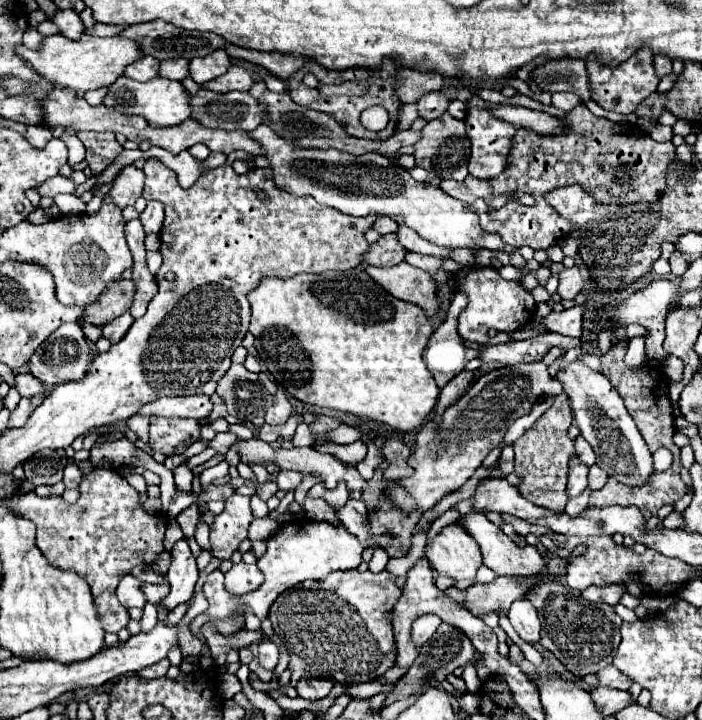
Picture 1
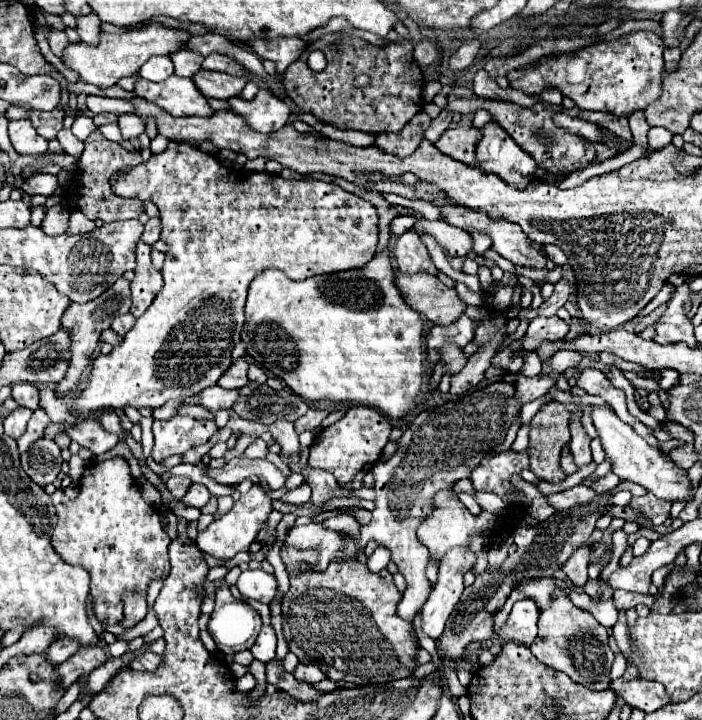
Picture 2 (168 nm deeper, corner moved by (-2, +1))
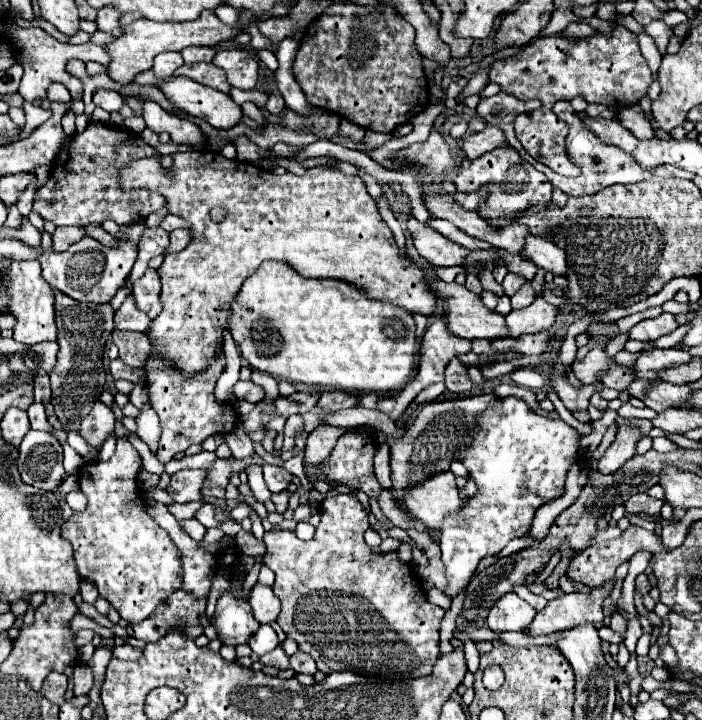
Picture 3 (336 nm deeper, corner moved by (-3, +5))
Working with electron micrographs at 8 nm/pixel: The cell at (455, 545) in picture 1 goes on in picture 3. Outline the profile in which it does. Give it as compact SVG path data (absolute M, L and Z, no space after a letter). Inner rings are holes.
M451 470L423 480L423 484L411 484L407 488L405 506L413 518L421 520L429 530L439 532L445 514L453 514L461 508L463 500L459 498L455 476Z

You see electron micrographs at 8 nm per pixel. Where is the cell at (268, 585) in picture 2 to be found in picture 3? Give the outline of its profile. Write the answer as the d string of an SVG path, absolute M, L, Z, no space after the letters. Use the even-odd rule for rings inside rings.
M255 584L251 590L249 604L253 608L253 616L259 624L273 624L281 612L279 598L273 594L273 588Z

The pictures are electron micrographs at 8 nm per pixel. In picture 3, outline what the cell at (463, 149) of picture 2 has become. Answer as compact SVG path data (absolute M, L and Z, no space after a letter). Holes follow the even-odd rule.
M485 126L483 132L463 136L463 150L465 150L465 156L471 160L479 158L499 146L507 146L507 142L505 142L503 132L495 126Z

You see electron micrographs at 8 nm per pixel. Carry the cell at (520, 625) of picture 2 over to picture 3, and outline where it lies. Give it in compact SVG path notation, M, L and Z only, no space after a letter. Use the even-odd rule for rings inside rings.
M509 592L489 610L487 626L493 632L521 632L531 624L535 612L537 610L531 604L527 604L515 592Z

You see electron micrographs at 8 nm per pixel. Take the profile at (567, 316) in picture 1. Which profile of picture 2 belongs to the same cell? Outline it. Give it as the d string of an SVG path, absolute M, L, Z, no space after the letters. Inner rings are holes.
M536 316L526 332L524 350L536 350L544 340L560 340L566 338L570 326L558 316Z

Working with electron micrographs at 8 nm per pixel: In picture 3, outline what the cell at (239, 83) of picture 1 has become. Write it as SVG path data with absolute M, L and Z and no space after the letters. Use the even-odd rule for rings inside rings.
M205 62L183 64L183 66L179 66L175 70L173 76L175 78L185 76L189 80L195 80L195 82L199 82L203 86L211 86L211 88L215 88L219 92L225 92L225 94L229 94L229 90L231 90L231 86L229 86L229 82L225 78L225 72L221 68L217 68L215 64L205 64Z

